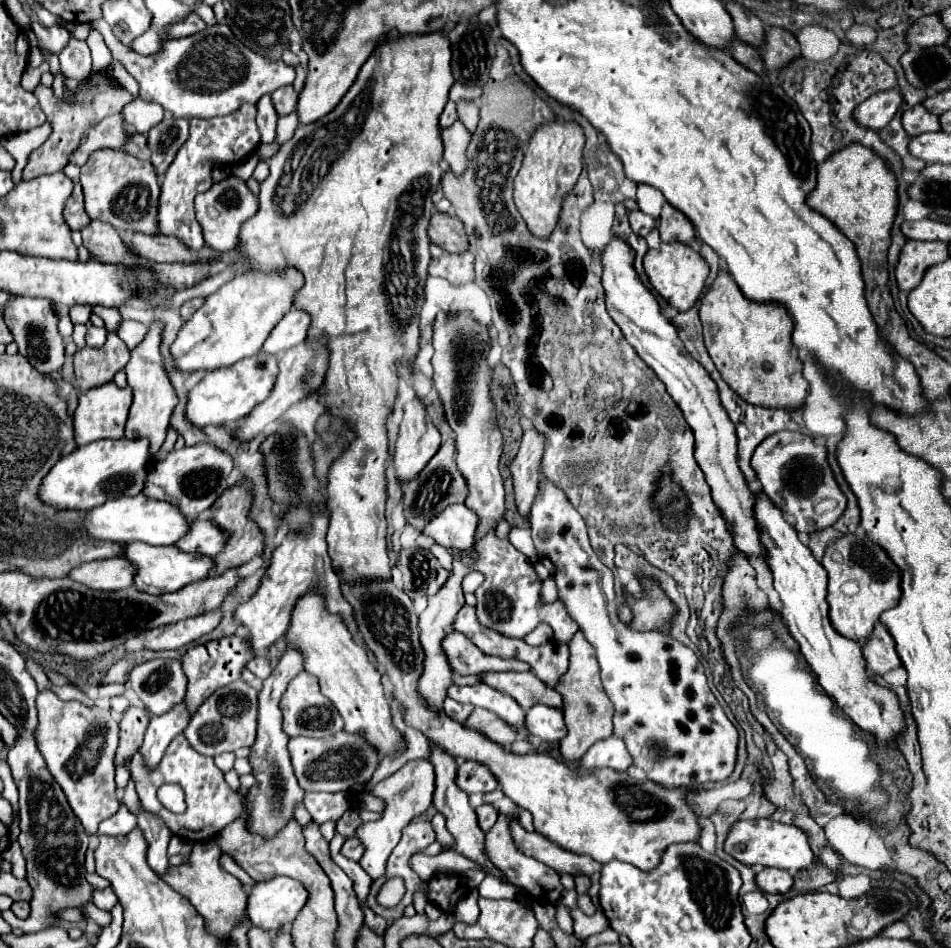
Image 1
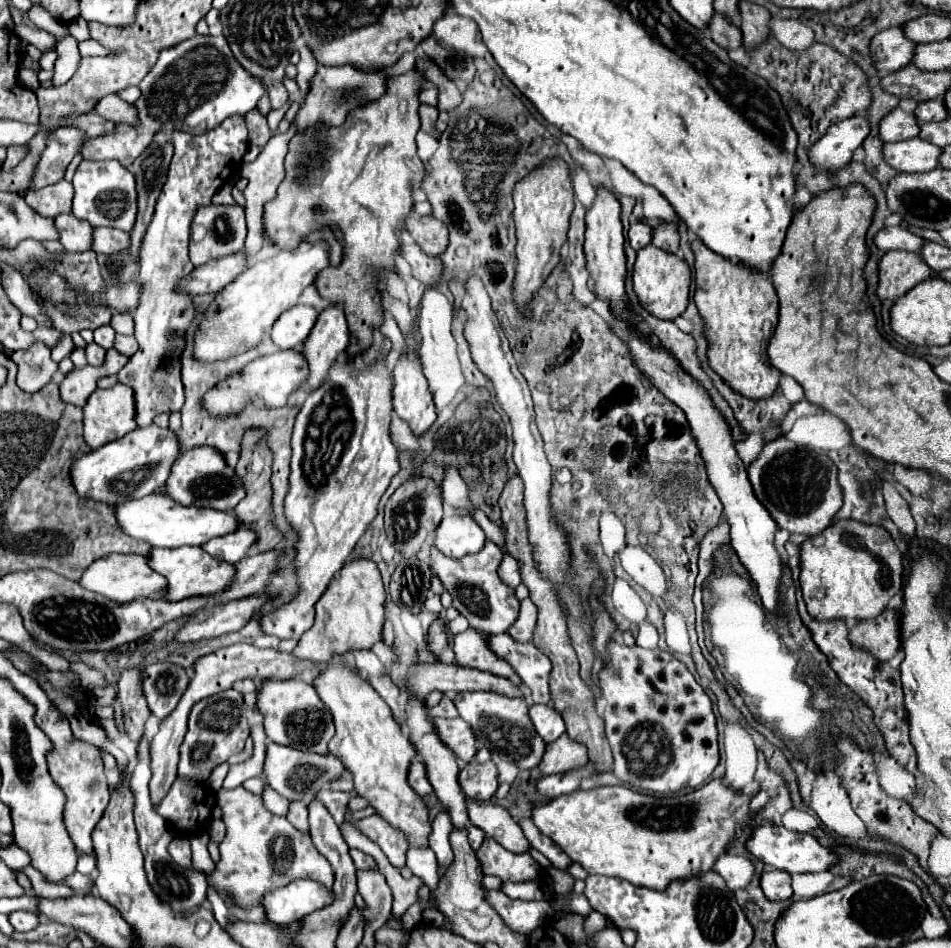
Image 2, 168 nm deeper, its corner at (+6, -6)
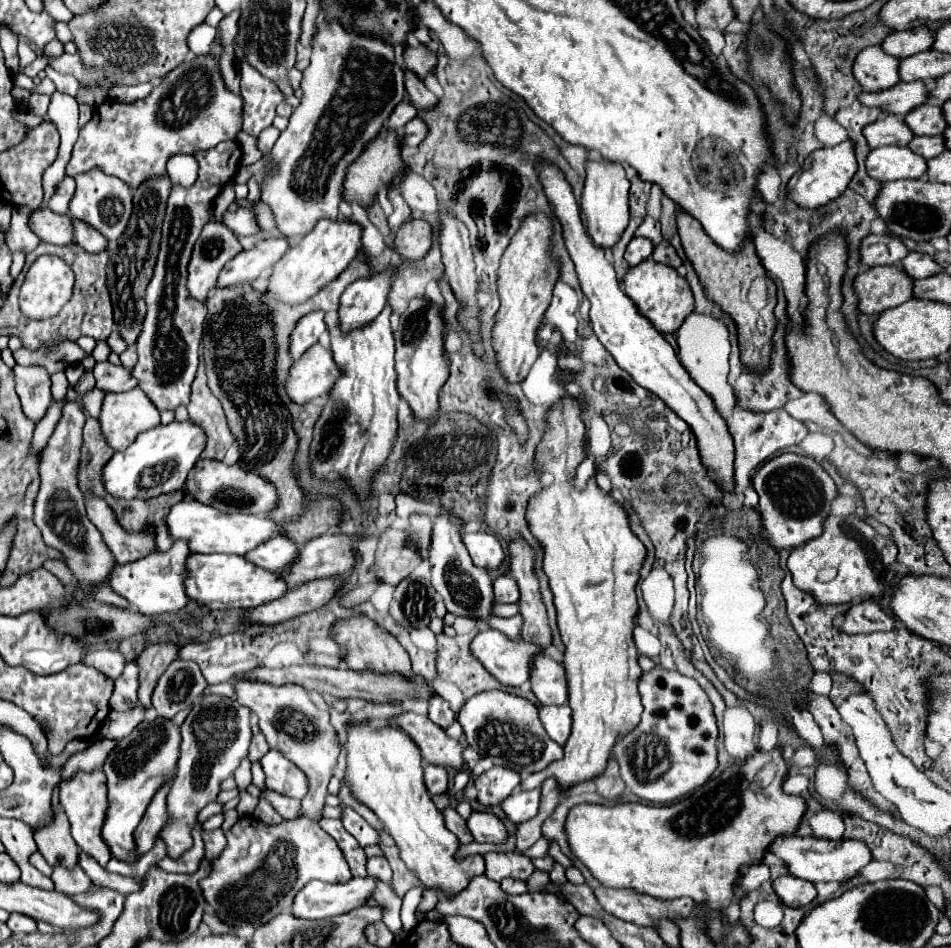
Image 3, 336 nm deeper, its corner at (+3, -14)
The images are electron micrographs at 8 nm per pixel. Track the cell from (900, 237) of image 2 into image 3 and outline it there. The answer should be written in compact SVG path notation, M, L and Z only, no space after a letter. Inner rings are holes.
M869 234L861 240L861 266L881 266L881 264L899 264L909 250L905 244L891 234Z

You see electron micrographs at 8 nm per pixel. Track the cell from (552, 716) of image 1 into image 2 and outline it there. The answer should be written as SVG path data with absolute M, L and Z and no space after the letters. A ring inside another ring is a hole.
M532 704L530 706L530 720L532 720L538 736L546 744L556 742L566 732L562 716L556 714L556 710L548 704Z

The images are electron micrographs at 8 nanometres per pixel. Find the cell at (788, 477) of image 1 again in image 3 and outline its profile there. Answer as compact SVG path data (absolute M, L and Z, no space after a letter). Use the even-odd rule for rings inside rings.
M785 452L769 460L761 470L757 470L753 484L759 494L761 538L775 550L795 548L819 536L825 518L831 514L831 502L837 496L835 482L821 464L809 456L793 452Z

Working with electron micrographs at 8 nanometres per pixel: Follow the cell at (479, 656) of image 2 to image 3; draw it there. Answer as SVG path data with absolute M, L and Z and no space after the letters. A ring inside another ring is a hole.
M481 630L471 642L473 656L505 686L521 686L529 680L531 664L541 648L523 638L509 640L503 632Z

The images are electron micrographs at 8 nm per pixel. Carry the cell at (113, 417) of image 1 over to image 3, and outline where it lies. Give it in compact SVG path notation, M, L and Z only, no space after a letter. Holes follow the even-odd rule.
M141 388L125 394L105 394L99 422L111 448L125 450L139 432L159 424L159 410Z

